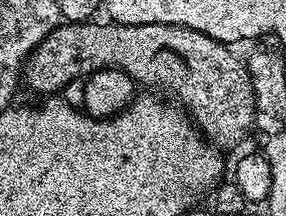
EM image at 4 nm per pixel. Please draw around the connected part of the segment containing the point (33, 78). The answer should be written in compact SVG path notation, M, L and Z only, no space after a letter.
M98 20L78 23L61 23L27 56L21 78L35 93L58 94L65 86L79 78L88 78L98 69L123 69L135 81L136 86L154 91L170 99L197 126L198 132L216 147L235 145L247 137L253 129L253 95L251 76L246 64L234 53L234 48L213 39L196 29L186 29L180 25L98 25Z

